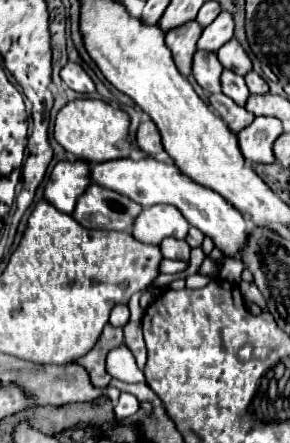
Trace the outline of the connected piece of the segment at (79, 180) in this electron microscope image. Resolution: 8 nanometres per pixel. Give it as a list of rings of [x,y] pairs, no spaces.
[[[84,159],[60,161],[50,175],[44,197],[62,213],[72,213],[78,197],[90,185],[90,163]]]

